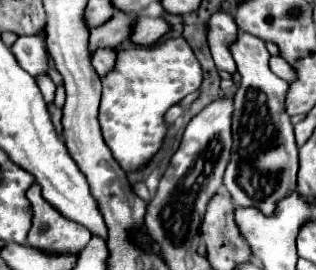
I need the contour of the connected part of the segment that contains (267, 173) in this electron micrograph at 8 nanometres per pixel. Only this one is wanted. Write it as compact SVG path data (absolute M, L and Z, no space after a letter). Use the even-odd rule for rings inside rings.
M240 31L236 41L230 45L230 53L238 65L242 83L234 97L234 145L230 163L224 173L224 187L232 195L234 203L242 207L258 207L264 215L270 215L278 201L282 201L296 189L298 145L294 139L294 127L284 107L288 83L280 77L274 77L274 73L270 71L270 53L262 39ZM248 155L258 157L248 161Z

